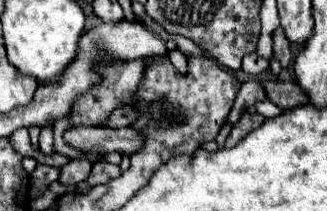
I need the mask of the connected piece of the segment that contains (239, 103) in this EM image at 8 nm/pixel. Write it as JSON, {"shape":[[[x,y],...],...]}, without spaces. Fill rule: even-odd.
{"shape":[[[245,81],[245,83],[241,85],[237,97],[235,97],[233,109],[231,109],[231,113],[229,113],[229,117],[227,117],[225,123],[231,123],[231,125],[233,125],[233,123],[247,111],[247,107],[251,107],[251,105],[255,105],[257,101],[263,101],[263,99],[265,99],[265,91],[263,91],[263,87],[259,85],[259,81]]]}

